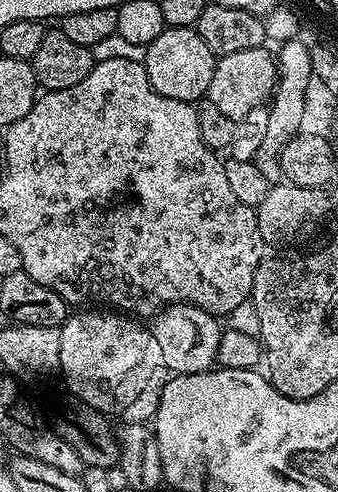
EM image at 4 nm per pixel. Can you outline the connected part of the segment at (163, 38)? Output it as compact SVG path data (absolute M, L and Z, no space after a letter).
M166 28L155 43L145 46L144 67L147 79L159 95L167 95L167 99L179 99L197 103L208 94L211 87L211 75L215 75L217 58L213 56L211 47L199 39L196 28Z

